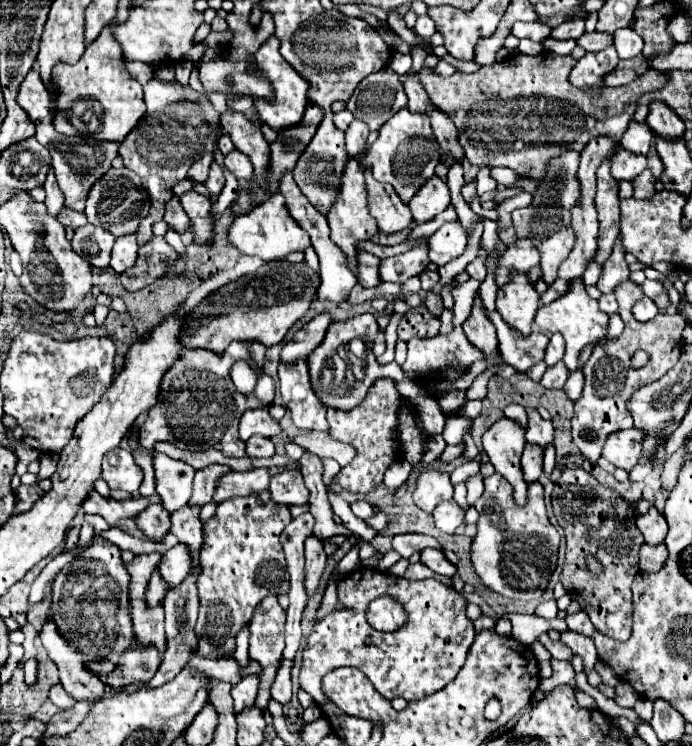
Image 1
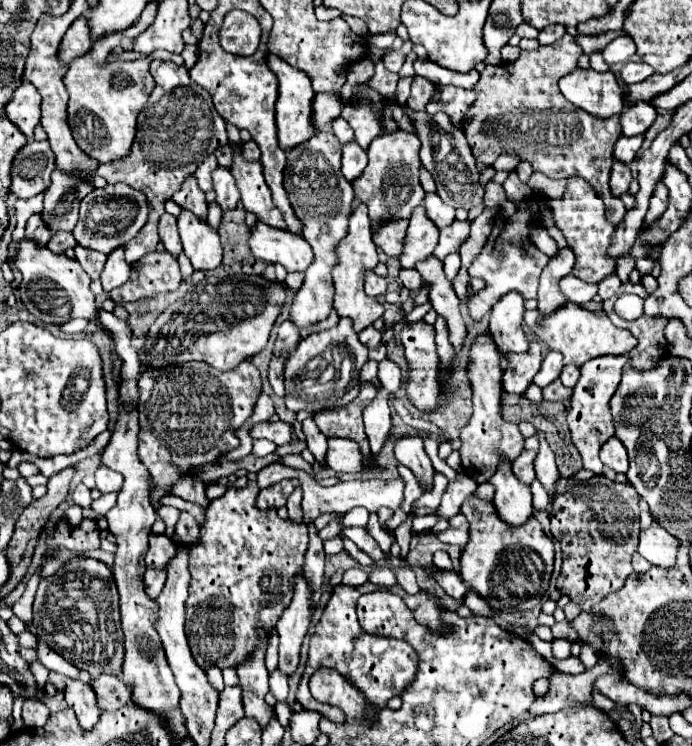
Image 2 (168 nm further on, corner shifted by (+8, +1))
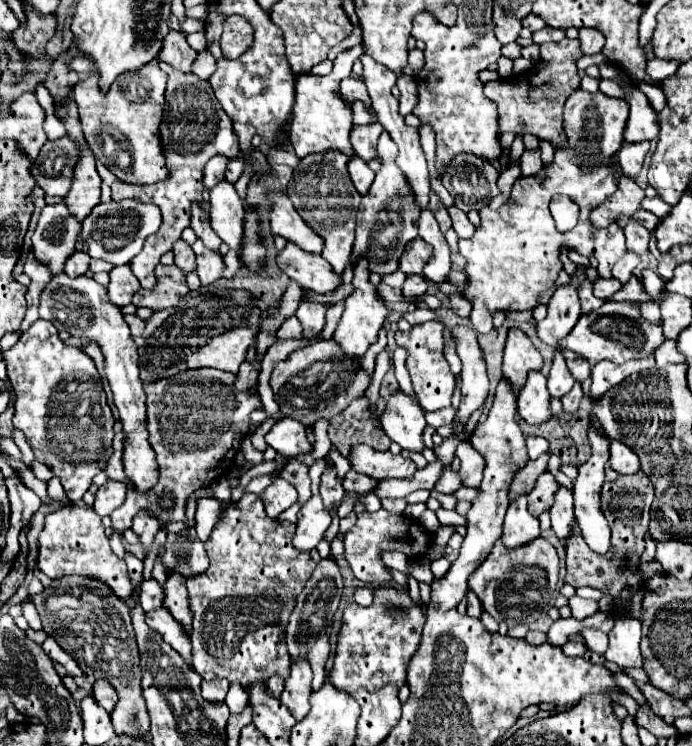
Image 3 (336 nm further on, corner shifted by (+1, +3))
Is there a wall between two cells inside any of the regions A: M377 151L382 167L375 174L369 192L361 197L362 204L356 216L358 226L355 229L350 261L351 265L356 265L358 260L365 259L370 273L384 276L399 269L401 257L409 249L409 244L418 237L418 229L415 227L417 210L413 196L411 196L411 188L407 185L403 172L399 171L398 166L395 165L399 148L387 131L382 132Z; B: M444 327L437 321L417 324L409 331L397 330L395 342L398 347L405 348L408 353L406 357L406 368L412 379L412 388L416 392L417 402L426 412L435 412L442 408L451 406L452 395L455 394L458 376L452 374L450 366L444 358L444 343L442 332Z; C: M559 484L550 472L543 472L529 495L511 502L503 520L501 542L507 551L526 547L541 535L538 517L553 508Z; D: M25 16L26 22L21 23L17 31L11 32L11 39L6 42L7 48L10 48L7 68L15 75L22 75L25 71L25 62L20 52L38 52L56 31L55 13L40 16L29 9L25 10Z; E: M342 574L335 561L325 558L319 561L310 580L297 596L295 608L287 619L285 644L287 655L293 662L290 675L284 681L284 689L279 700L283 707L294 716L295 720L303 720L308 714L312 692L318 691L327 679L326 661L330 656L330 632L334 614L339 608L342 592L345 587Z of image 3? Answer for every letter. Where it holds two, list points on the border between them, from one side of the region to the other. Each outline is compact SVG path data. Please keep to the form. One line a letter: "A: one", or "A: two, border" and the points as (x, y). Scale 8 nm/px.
A: one
B: one
C: two, border (527, 495), (527, 510), (537, 519)
D: one
E: two, border (293, 662), (295, 660), (305, 660), (309, 664), (312, 673), (312, 691)

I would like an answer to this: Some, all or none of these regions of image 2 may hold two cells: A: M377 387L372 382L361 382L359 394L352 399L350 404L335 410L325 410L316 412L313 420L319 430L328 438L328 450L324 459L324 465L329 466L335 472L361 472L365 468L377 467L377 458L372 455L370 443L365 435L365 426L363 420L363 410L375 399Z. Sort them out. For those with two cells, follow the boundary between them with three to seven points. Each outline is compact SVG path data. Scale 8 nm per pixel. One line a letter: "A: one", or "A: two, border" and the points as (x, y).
A: two, border (328, 439), (332, 436), (348, 437), (356, 443), (364, 456), (372, 455)

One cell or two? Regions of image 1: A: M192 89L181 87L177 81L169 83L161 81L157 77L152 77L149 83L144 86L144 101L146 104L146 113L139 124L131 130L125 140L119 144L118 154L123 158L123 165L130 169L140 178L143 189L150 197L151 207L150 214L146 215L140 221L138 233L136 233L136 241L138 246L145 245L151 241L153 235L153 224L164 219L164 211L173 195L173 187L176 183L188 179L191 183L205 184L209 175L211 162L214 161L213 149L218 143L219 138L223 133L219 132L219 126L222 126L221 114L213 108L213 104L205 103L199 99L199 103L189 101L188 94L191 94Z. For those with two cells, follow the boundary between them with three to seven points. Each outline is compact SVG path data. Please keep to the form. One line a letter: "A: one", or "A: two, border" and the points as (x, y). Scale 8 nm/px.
A: two, border (212, 152), (206, 151), (188, 169), (187, 177)

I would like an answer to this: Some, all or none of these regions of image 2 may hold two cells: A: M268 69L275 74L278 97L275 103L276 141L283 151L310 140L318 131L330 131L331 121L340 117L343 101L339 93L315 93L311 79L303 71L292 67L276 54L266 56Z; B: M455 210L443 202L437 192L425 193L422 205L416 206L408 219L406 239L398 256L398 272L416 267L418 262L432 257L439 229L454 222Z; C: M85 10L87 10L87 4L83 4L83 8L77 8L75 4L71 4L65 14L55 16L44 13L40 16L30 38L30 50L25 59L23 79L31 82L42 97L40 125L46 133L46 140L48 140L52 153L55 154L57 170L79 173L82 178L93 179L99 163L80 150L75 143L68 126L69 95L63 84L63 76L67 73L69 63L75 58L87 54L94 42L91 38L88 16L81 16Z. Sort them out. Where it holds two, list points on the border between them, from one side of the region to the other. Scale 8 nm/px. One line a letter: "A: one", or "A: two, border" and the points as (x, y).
A: two, border (316, 93), (310, 102), (311, 114), (309, 121), (318, 130)
B: two, border (422, 205), (423, 213), (438, 229)
C: two, border (80, 16), (64, 32), (58, 48), (58, 56), (68, 64)

